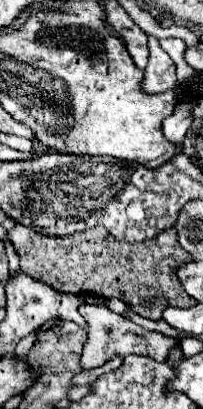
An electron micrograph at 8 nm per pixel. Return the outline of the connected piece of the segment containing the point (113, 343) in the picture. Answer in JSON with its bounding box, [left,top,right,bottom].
[78,303,178,369]

